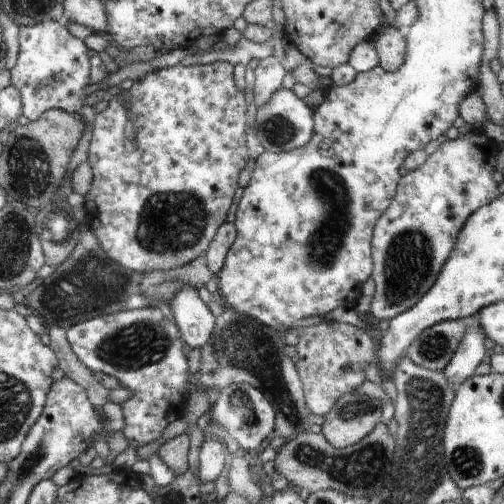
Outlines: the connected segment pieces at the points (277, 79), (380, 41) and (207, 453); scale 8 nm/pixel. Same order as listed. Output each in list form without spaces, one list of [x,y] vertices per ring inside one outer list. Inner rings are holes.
[[[273,55],[259,60],[258,66],[254,69],[256,81],[253,100],[257,107],[266,104],[274,96],[274,92],[280,90],[286,72],[280,60]]]
[[[387,26],[374,40],[379,66],[386,72],[396,72],[405,63],[406,40],[403,31]]]
[[[204,440],[198,454],[198,475],[203,483],[215,482],[226,466],[227,448],[223,441]]]

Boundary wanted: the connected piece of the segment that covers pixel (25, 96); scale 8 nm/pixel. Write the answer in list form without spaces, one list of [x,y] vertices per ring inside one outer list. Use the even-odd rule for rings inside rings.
[[[49,18],[29,27],[20,27],[18,40],[18,62],[10,69],[10,85],[20,92],[23,115],[30,122],[54,109],[76,115],[80,108],[86,106],[85,98],[88,94],[84,88],[92,83],[91,52],[84,42],[74,38],[62,26],[62,21],[52,21]]]

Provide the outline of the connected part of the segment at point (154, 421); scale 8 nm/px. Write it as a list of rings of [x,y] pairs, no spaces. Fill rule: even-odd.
[[[160,308],[125,309],[89,318],[67,328],[66,336],[72,352],[88,370],[114,377],[120,387],[131,392],[131,397],[121,404],[125,422],[122,433],[131,449],[162,440],[166,428],[170,428],[174,420],[186,416],[186,404],[196,387],[195,374],[190,378],[190,354],[186,355],[190,351],[186,352],[181,328],[164,316]]]

